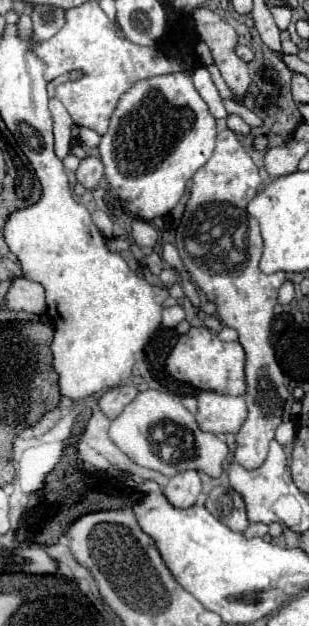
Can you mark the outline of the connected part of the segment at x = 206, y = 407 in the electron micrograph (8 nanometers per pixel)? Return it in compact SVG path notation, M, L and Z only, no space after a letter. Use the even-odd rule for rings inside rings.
M201 392L197 396L197 424L203 432L227 434L237 432L247 416L243 396L221 396L215 392Z

